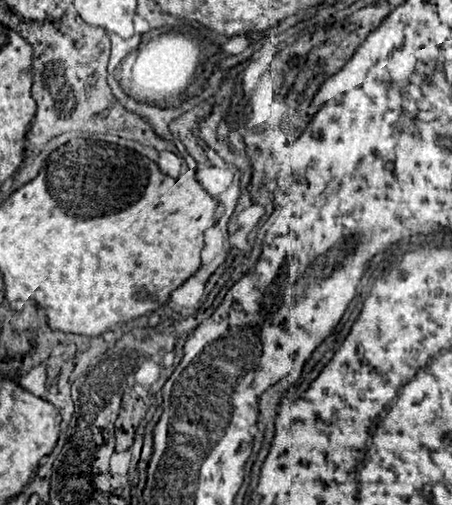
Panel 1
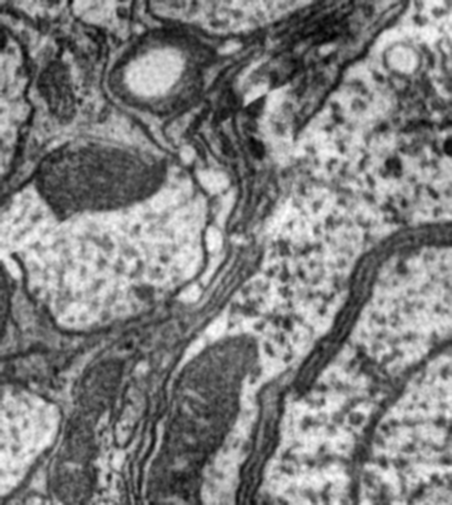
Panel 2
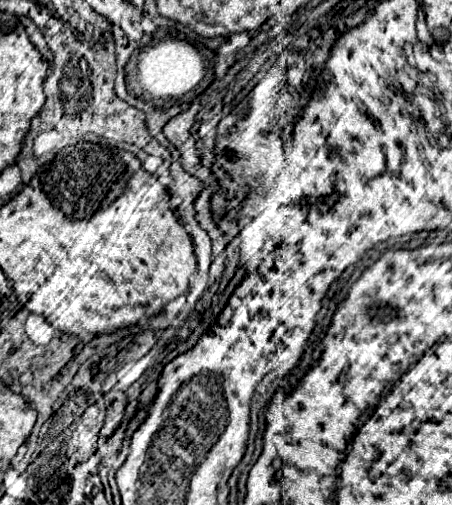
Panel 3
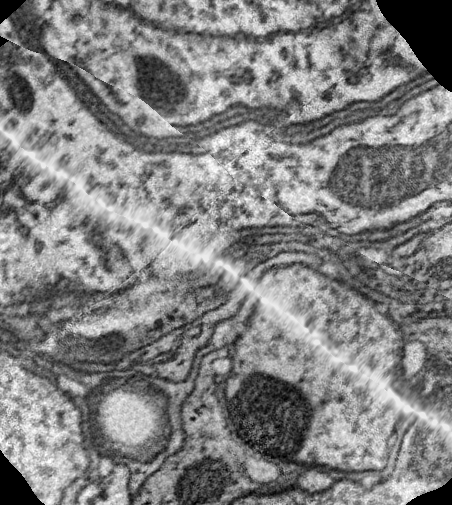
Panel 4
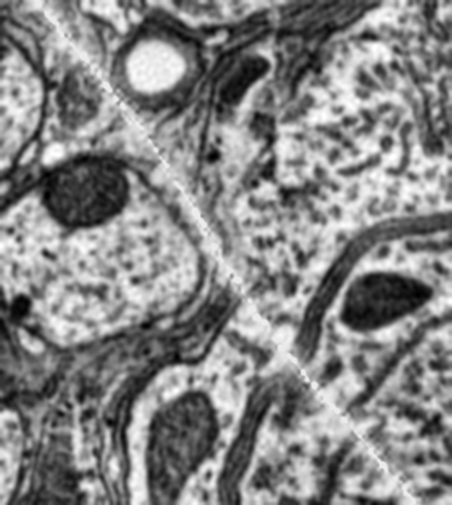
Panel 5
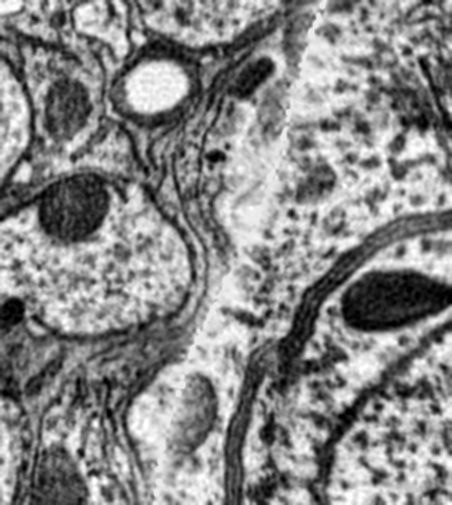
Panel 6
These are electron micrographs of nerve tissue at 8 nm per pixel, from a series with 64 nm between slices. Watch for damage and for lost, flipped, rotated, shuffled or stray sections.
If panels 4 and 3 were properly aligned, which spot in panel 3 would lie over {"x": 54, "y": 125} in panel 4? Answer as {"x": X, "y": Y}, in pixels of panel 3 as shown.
{"x": 443, "y": 190}

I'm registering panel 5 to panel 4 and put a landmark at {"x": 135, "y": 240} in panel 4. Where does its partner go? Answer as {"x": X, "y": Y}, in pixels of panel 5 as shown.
{"x": 302, "y": 173}

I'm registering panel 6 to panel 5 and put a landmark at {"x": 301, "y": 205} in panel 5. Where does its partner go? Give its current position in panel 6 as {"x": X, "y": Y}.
{"x": 322, "y": 199}

